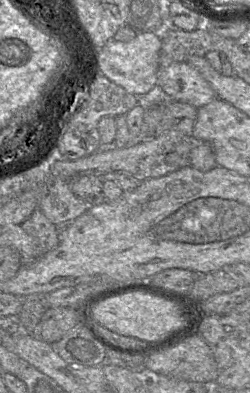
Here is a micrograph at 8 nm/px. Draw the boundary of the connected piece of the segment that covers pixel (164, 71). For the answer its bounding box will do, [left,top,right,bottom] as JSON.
[158,61,218,109]

